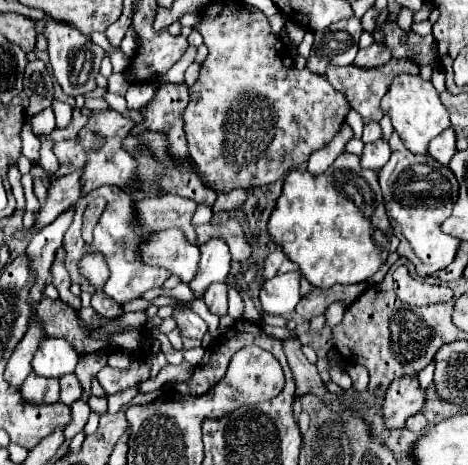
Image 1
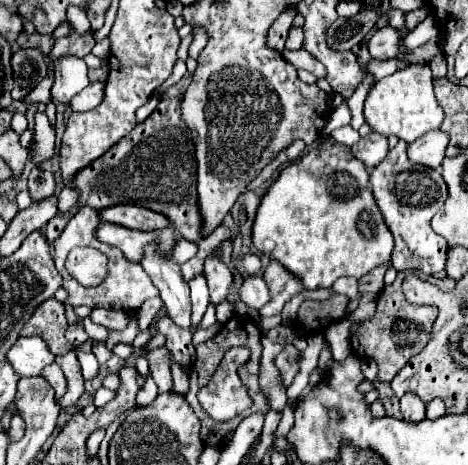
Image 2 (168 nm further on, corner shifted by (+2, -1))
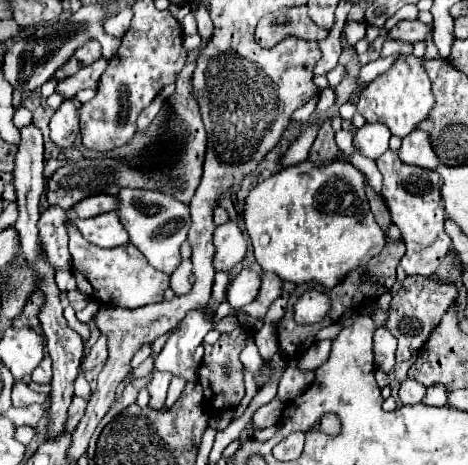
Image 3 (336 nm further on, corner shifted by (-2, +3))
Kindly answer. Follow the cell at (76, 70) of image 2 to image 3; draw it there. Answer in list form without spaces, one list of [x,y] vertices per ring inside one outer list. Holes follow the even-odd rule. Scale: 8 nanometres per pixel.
[[[63,100],[59,110],[51,118],[51,140],[57,146],[71,146],[75,142],[75,134],[79,130],[79,112],[73,100]]]

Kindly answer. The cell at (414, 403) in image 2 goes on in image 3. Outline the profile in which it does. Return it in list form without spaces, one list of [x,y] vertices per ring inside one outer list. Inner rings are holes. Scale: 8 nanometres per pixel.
[[[405,380],[399,388],[399,398],[403,404],[419,404],[425,398],[425,386],[415,382],[415,380]]]

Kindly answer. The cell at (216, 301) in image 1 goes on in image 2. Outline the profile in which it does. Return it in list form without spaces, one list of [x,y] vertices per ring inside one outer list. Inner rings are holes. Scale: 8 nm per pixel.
[[[216,251],[205,260],[203,274],[205,274],[207,284],[209,284],[211,302],[213,304],[223,302],[227,298],[229,286],[233,282],[233,274],[229,270],[229,266],[217,257]]]

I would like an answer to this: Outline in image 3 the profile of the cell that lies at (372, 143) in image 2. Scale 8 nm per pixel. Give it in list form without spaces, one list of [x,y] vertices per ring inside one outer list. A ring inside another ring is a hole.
[[[365,124],[353,136],[353,146],[359,154],[371,160],[377,160],[381,154],[387,152],[389,138],[391,138],[391,132],[389,128],[385,128],[385,124]]]

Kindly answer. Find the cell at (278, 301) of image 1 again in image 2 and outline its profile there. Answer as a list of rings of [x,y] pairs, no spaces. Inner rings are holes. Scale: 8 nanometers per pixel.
[[[247,276],[239,288],[239,300],[255,310],[267,304],[269,292],[265,288],[265,280],[261,280],[261,276]]]

